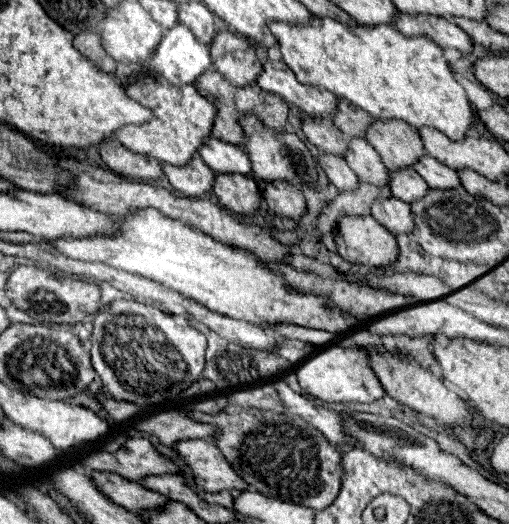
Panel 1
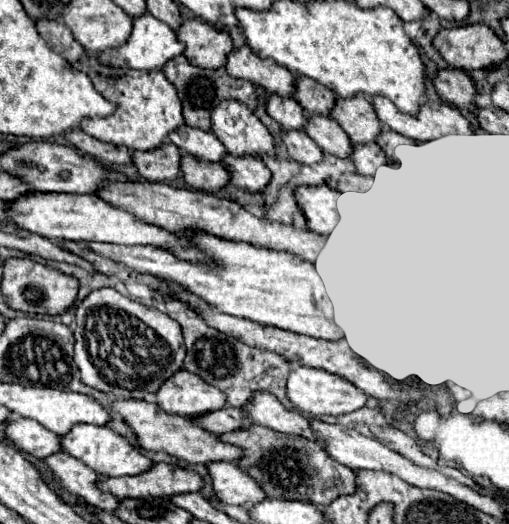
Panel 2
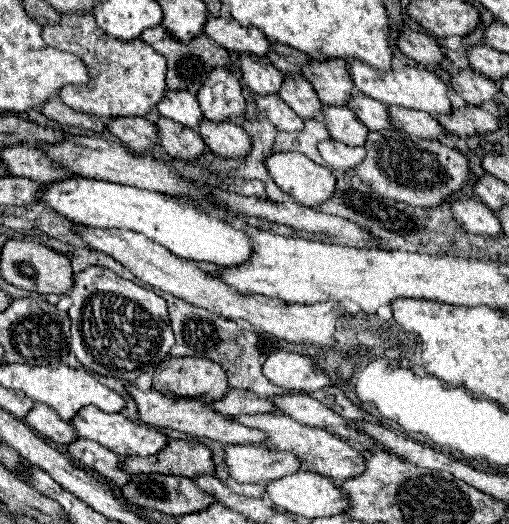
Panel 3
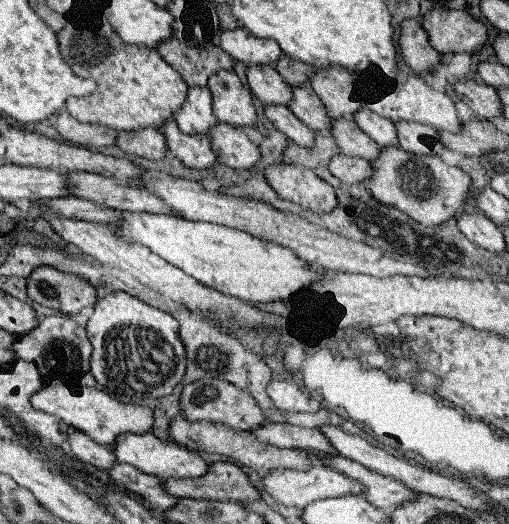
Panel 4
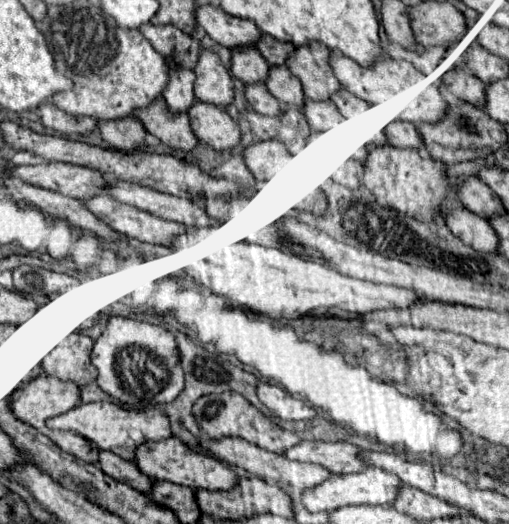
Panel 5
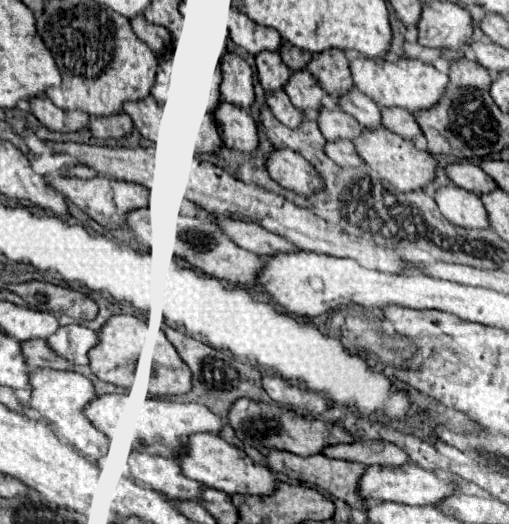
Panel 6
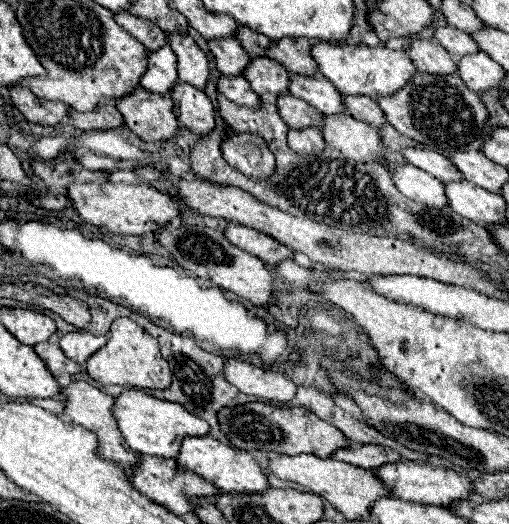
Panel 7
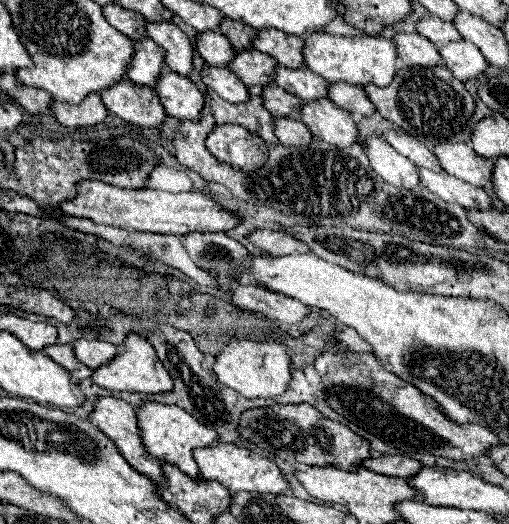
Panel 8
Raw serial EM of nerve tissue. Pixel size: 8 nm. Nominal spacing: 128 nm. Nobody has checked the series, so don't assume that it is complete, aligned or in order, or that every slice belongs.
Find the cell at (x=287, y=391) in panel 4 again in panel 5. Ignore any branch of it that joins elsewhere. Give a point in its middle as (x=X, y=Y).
(x=288, y=409)

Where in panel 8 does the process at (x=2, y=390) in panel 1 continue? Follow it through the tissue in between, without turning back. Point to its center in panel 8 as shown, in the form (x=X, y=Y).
(x=171, y=435)

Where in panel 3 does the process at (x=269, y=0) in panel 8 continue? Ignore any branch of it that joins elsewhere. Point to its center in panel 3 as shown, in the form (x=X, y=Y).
(x=302, y=5)

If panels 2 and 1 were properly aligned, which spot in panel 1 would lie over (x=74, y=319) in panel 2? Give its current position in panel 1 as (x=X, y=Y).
(x=92, y=327)

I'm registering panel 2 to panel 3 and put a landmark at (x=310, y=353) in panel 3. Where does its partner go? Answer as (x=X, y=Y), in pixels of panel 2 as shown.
(x=319, y=376)

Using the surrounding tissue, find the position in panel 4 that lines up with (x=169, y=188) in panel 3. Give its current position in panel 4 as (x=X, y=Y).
(x=192, y=209)

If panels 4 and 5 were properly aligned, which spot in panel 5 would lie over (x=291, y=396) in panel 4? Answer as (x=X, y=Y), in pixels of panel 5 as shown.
(x=297, y=404)

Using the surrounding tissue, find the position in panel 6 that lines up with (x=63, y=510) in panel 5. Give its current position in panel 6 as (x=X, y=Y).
(x=60, y=497)

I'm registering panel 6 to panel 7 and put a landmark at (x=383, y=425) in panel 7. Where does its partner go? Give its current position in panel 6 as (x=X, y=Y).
(x=409, y=430)

